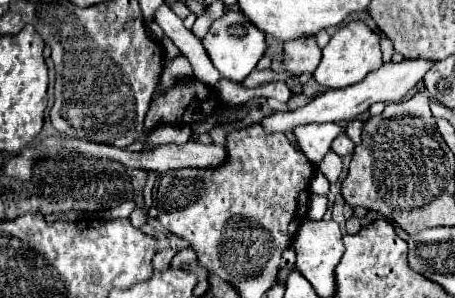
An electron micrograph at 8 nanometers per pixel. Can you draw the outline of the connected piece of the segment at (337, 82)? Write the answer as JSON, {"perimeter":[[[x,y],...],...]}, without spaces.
{"perimeter":[[[349,22],[347,26],[339,28],[329,44],[323,48],[323,58],[313,72],[313,78],[325,88],[345,88],[355,82],[361,82],[369,72],[377,70],[383,64],[381,60],[381,46],[379,36],[369,30],[363,22]]]}

